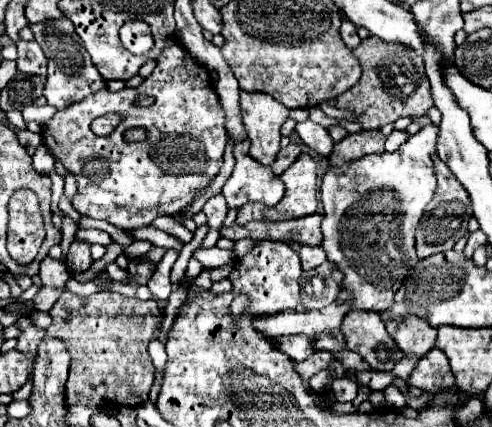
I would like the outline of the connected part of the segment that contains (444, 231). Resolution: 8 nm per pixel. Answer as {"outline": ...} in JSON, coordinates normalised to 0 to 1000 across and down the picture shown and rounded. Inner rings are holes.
{"outline":[[[882,358],[878,377],[886,377],[890,433],[886,433],[886,457],[870,475],[862,508],[854,513],[854,532],[846,536],[846,597],[850,597],[850,607],[866,607],[870,597],[919,583],[927,574],[927,564],[951,541],[951,518],[959,508],[959,480],[955,480],[955,461],[951,461],[947,443],[935,438],[935,424],[919,410],[919,400],[911,400],[911,391],[902,382],[894,382],[886,358]]]}

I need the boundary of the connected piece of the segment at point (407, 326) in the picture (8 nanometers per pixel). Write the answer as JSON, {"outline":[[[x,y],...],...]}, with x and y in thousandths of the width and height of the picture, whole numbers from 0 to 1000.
{"outline":[[[841,738],[837,747],[789,752],[785,770],[825,831],[841,827],[850,836],[862,836],[886,799],[886,766],[870,766],[862,747],[846,747]]]}

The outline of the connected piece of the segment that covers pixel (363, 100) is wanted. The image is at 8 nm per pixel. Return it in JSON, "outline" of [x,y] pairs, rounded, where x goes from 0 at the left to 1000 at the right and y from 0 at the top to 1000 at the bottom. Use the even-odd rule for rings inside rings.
{"outline":[[[748,87],[736,91],[732,110],[720,115],[720,129],[736,148],[736,180],[715,208],[683,227],[683,251],[720,260],[724,283],[732,283],[740,302],[768,302],[801,288],[813,274],[866,269],[866,260],[882,246],[874,222],[874,194],[862,166],[862,138],[837,115]]]}

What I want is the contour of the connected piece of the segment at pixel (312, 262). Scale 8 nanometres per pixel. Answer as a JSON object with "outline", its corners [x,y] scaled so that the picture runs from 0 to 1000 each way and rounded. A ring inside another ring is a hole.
{"outline":[[[614,574],[610,578],[610,607],[614,607],[614,630],[626,635],[626,630],[638,630],[638,625],[654,621],[663,611],[663,593],[650,574],[642,574],[642,578]]]}

